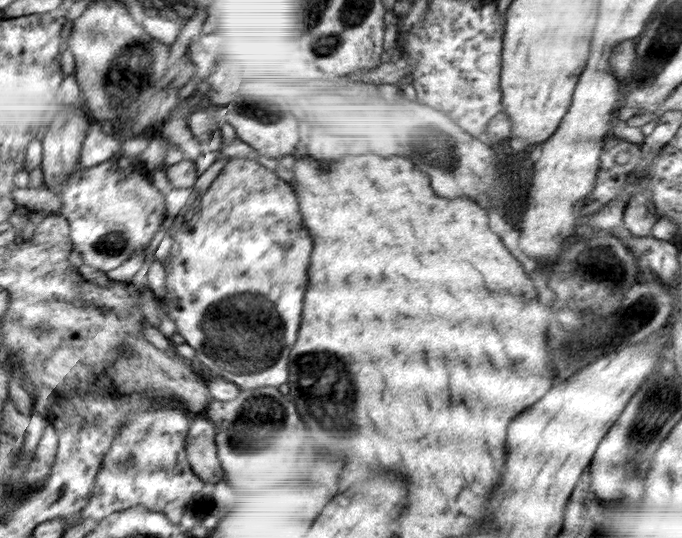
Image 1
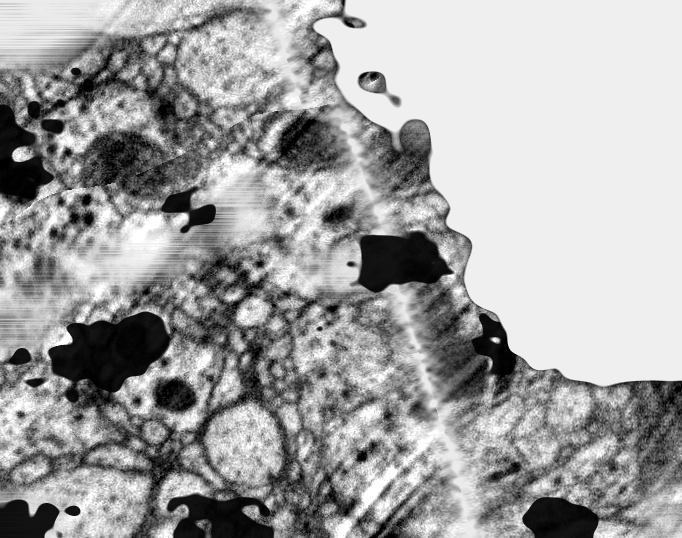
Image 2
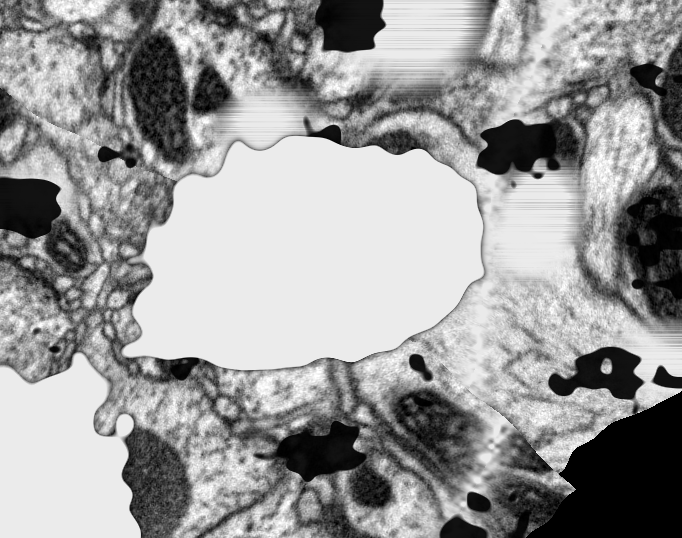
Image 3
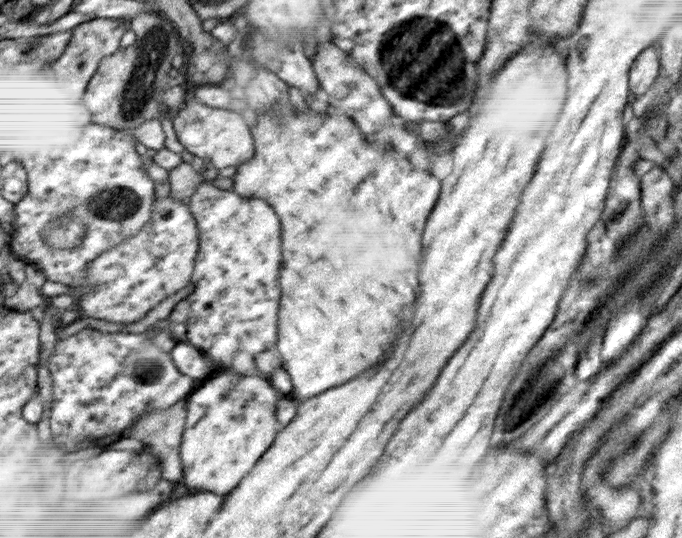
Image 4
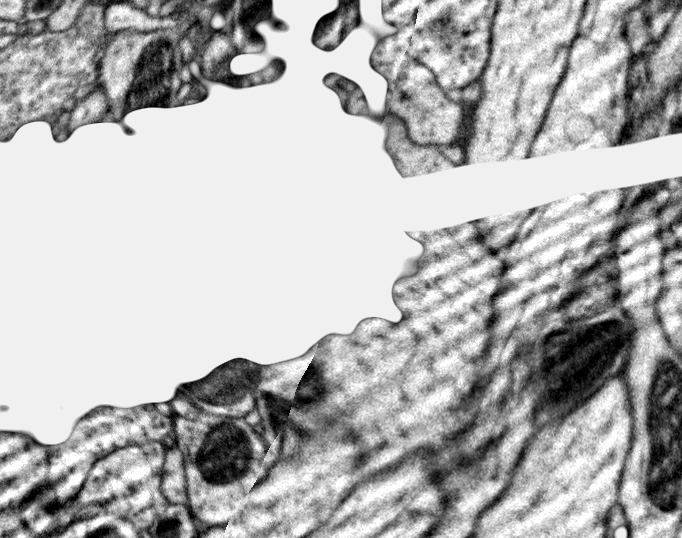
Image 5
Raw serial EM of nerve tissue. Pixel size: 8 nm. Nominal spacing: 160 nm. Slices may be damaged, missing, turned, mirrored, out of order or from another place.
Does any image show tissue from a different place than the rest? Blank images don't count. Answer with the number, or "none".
2

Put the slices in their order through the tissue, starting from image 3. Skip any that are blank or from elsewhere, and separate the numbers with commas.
3, 1, 5, 4

